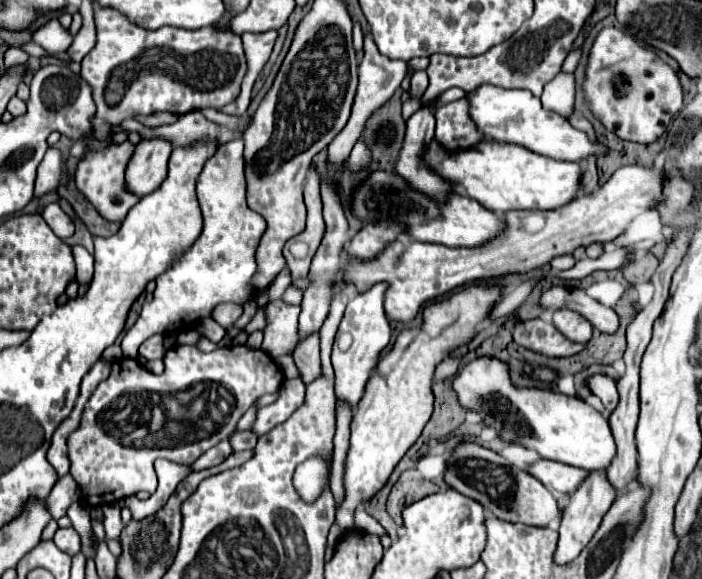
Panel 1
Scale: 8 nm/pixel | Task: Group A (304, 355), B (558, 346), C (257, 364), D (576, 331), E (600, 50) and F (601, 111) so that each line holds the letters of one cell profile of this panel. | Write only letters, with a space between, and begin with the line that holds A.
A
B
C
D
E F

